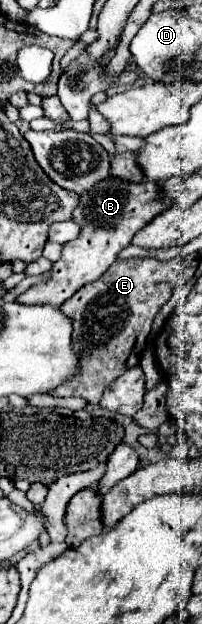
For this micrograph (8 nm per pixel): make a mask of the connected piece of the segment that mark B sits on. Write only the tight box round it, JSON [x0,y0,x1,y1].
[16,175,172,307]

